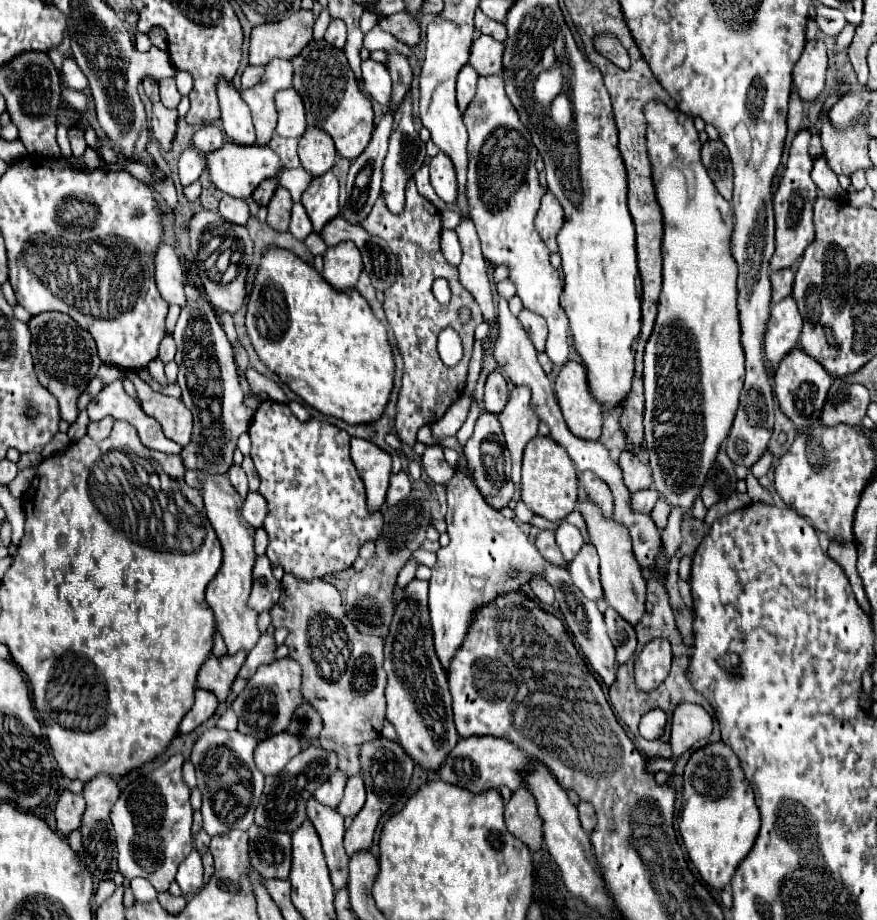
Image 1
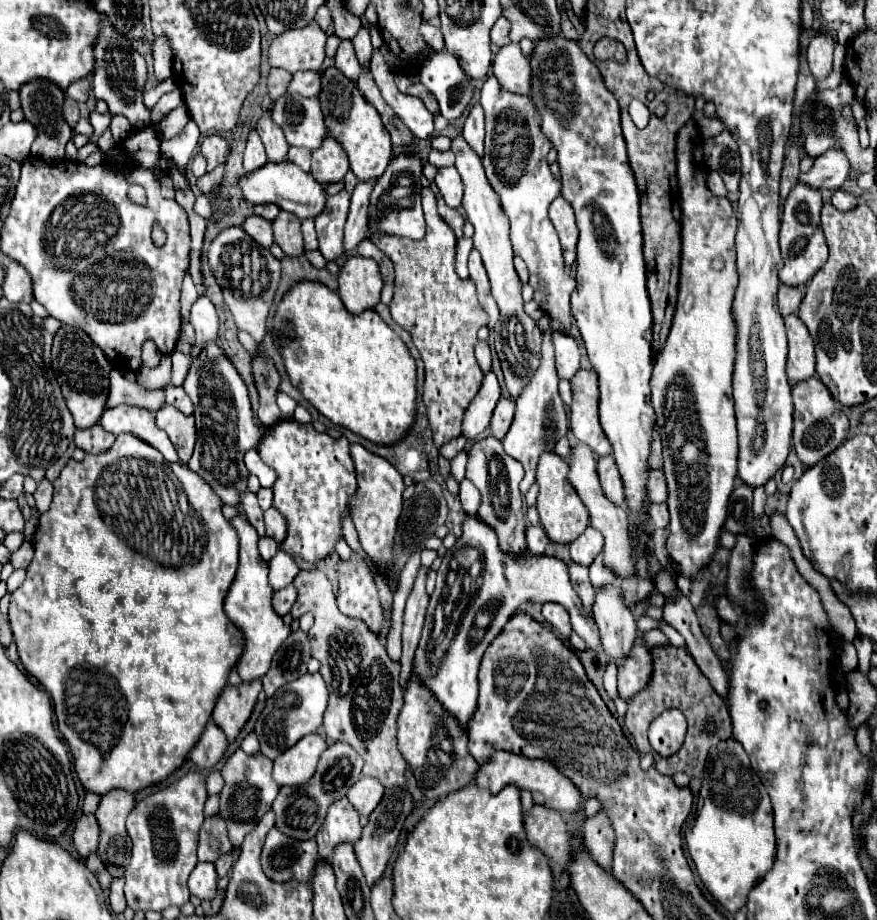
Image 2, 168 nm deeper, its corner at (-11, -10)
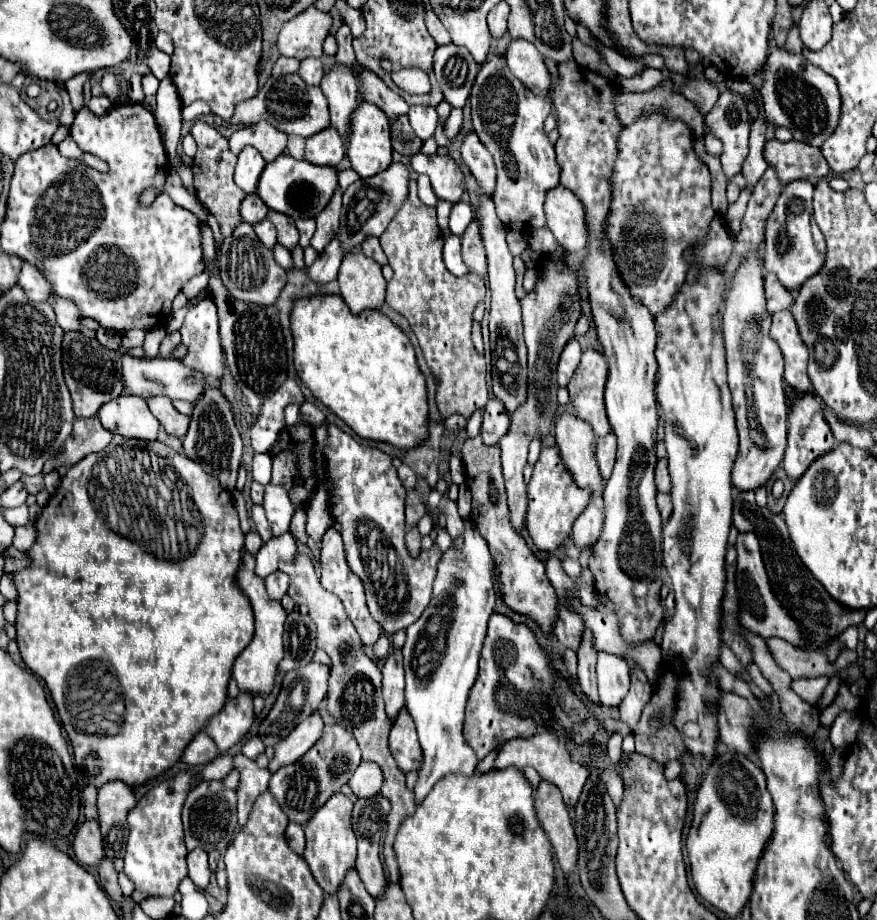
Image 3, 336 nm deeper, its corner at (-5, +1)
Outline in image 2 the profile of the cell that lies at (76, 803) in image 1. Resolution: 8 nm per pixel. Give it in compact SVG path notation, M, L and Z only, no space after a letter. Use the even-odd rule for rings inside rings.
M92 813L80 815L80 819L76 821L74 835L72 835L74 847L80 853L80 857L86 857L90 851L96 851L98 835L100 835L100 829L98 829L96 817Z

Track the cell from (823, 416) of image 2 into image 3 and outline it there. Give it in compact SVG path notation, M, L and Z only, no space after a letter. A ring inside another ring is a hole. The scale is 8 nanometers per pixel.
M800 394L794 400L792 410L790 410L788 448L786 448L786 454L784 454L784 460L782 460L782 468L786 470L788 478L792 482L796 482L804 474L804 468L808 468L808 464L812 464L812 460L816 460L816 456L822 456L824 452L830 452L834 446L836 446L836 440L830 432L830 426L822 418L820 402L812 394Z

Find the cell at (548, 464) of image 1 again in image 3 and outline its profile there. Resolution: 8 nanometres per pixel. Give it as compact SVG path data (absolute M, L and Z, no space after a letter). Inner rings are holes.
M556 446L542 448L540 458L534 464L532 480L528 484L526 528L534 546L540 552L554 552L570 536L572 524L590 502L590 496L592 492L588 492L588 488L576 488L572 474L568 472L568 468L564 468L564 462L560 460L560 450Z

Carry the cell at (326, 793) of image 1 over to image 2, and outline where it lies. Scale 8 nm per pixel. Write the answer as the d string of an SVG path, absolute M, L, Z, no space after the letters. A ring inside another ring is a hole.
M346 797L334 801L328 807L328 815L322 829L316 835L320 857L330 859L332 849L338 843L344 843L344 841L354 843L360 839L360 833L362 833L362 827L358 823L358 811L354 811L352 803Z

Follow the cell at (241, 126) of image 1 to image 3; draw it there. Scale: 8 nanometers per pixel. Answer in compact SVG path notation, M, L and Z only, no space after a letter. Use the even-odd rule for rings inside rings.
M248 146L238 154L238 164L236 164L236 172L234 172L234 182L238 188L242 188L246 194L256 194L258 188L258 180L260 180L260 172L264 170L266 162L260 156L260 152L256 152L256 148Z

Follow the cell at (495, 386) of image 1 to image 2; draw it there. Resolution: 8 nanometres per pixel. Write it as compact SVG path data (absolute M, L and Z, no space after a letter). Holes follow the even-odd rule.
M502 397L492 415L492 435L496 439L502 439L506 435L506 431L510 429L512 417L514 417L514 399Z

